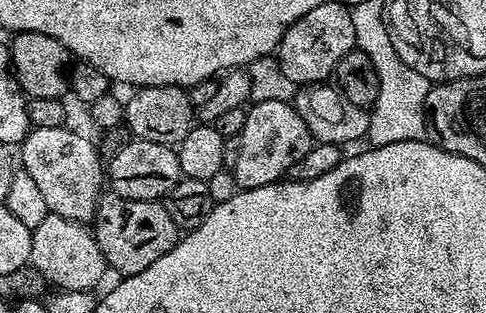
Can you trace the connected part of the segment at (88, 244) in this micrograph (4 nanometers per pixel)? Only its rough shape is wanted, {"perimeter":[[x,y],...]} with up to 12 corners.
{"perimeter":[[48,212],[31,261],[59,290],[94,291],[108,273],[94,233]]}

